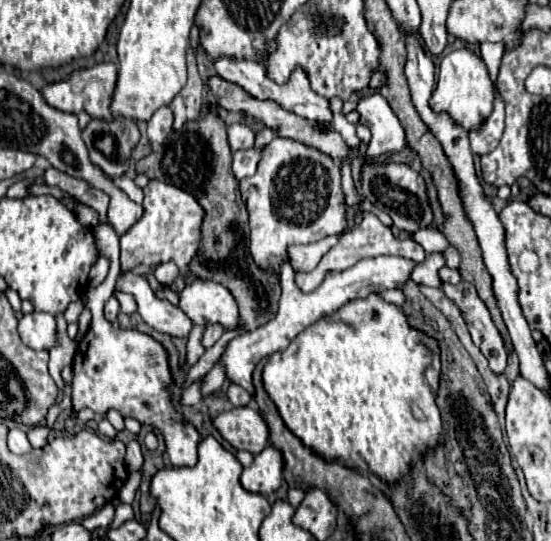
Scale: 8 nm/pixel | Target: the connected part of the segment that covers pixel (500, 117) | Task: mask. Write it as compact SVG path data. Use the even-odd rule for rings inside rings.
M495 89L493 113L475 131L469 133L471 151L475 155L491 153L499 145L499 139L501 139L501 133L503 133L503 121L505 121L505 109L503 109L501 97L497 95L497 89Z

